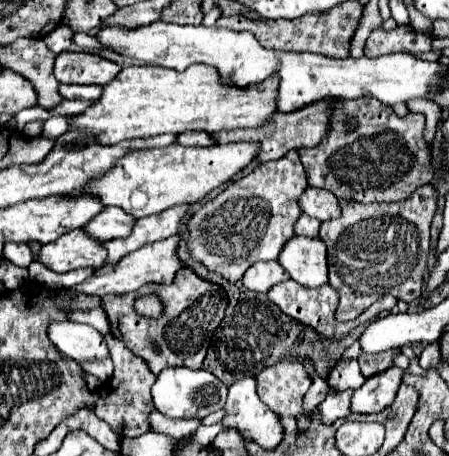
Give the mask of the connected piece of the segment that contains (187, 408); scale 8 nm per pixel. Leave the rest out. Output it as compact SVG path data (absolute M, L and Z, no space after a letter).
M165 368L159 372L153 388L151 388L153 406L167 418L199 418L203 420L207 414L217 412L225 406L227 386L207 370L191 370L191 368Z

